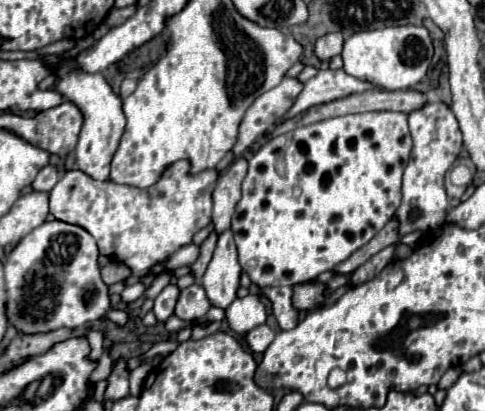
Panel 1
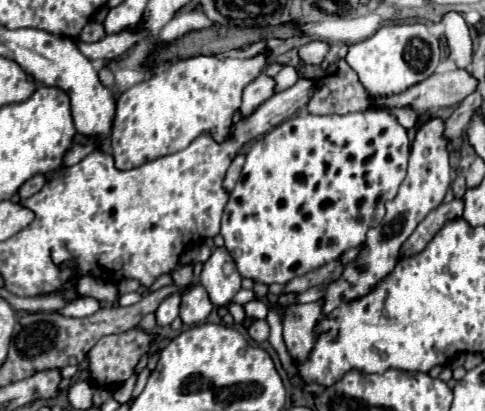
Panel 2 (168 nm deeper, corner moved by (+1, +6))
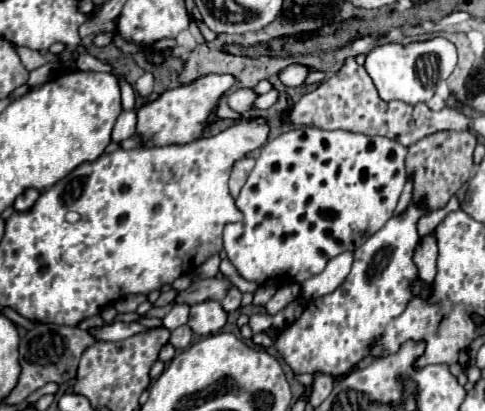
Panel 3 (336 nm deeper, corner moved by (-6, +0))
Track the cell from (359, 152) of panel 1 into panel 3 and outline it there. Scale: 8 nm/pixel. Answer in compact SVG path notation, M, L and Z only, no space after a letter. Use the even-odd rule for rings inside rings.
M315 126L293 128L293 130L277 136L275 140L267 142L261 148L261 154L257 156L257 164L251 170L251 174L249 174L249 178L247 178L241 194L239 194L239 198L235 200L237 208L243 214L243 220L235 222L235 224L229 224L225 228L225 232L223 232L223 244L225 244L225 252L227 252L229 262L235 266L239 276L243 276L249 282L257 282L259 286L281 288L281 286L287 286L287 284L303 282L303 280L319 274L327 266L327 262L331 258L335 258L335 256L339 256L341 252L347 252L347 250L353 252L369 236L373 236L379 228L383 228L383 224L393 216L397 200L399 200L399 196L403 192L403 186L407 182L405 180L405 156L407 156L407 148L401 146L399 142L395 142L395 140L389 140L389 138L383 138L383 136L353 134L353 132L347 132L347 130L321 130L321 128L315 128Z

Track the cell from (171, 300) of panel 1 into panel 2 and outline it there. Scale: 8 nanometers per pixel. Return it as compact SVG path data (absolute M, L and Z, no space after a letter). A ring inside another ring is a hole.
M174 292L172 296L164 298L156 310L156 318L160 326L170 326L170 322L178 316L178 306L180 306L180 294Z

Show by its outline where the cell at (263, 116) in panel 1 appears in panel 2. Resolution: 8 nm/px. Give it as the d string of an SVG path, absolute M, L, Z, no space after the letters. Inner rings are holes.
M260 74L254 82L250 82L244 88L244 96L242 96L242 106L240 106L242 118L248 118L262 102L266 102L274 94L274 88L276 88L276 80L266 74Z

